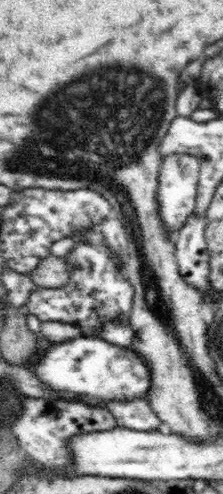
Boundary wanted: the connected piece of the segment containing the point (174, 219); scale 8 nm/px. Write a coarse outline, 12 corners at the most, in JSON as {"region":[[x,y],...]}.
{"region":[[163,158],[160,217],[172,237],[196,206],[200,162]]}

